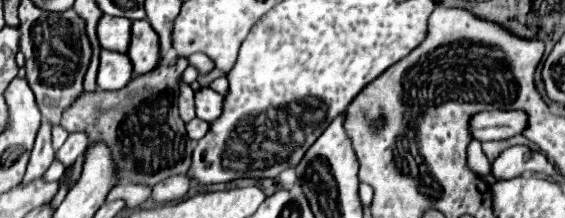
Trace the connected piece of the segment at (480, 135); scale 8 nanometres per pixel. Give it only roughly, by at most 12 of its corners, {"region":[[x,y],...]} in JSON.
{"region":[[524,110],[478,112],[470,120],[478,140],[508,140],[528,126]]}

